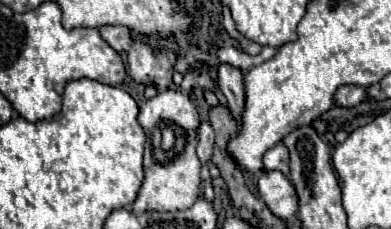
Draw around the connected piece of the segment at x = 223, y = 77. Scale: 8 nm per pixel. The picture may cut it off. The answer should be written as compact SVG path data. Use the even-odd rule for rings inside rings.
M227 63L217 67L217 85L221 93L227 97L227 103L233 111L233 117L239 121L241 109L245 105L245 87L243 87L243 73Z

